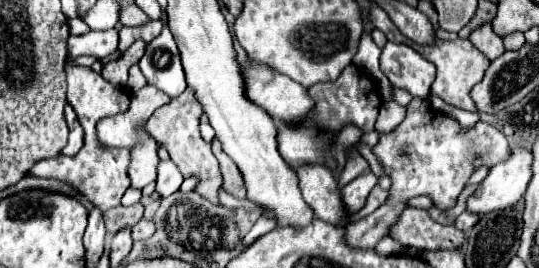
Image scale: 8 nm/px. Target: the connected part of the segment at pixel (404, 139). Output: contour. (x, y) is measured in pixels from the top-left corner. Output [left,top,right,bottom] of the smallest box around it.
[344,98,510,250]

